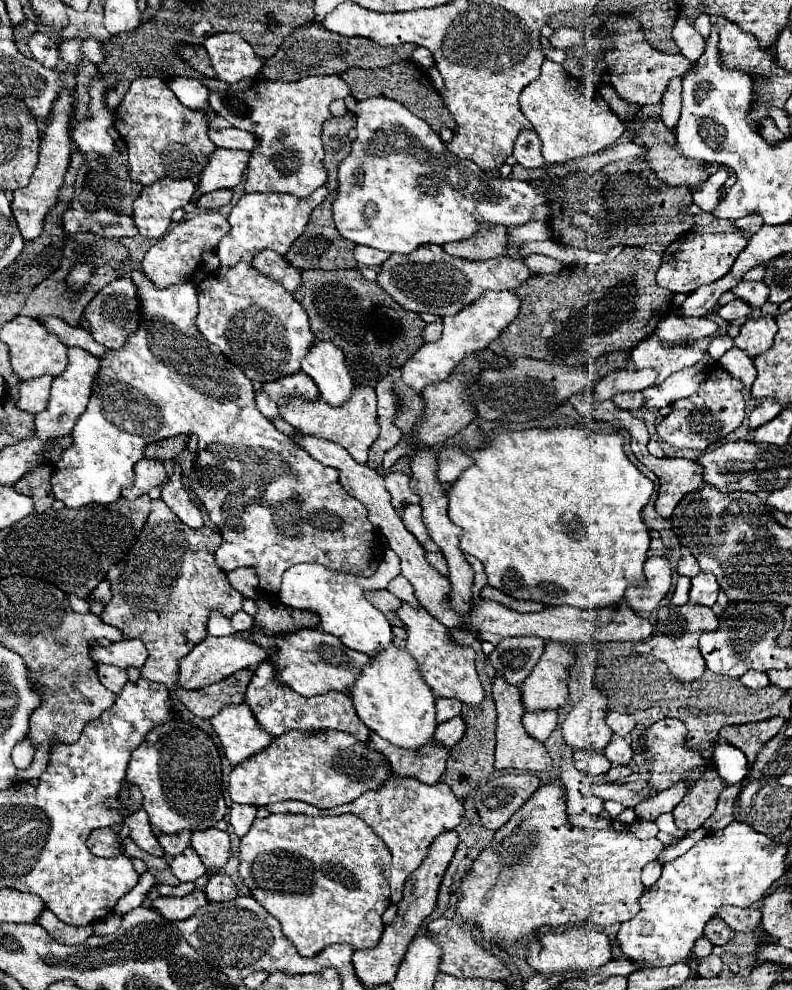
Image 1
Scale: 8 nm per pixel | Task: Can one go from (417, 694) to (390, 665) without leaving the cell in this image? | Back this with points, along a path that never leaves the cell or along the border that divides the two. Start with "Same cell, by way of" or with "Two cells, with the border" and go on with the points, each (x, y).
Same cell, by way of (398, 685)

